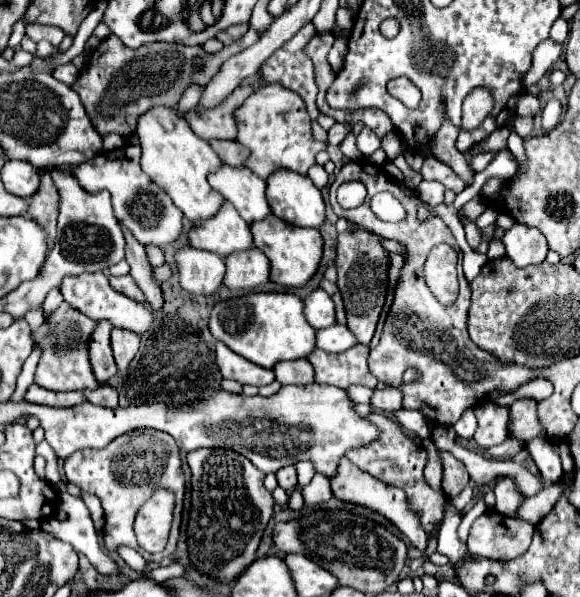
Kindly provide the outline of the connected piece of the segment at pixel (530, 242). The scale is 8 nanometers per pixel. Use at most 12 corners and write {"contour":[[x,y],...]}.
{"contour":[[514,224],[502,240],[516,266],[542,264],[550,250],[540,230]]}

